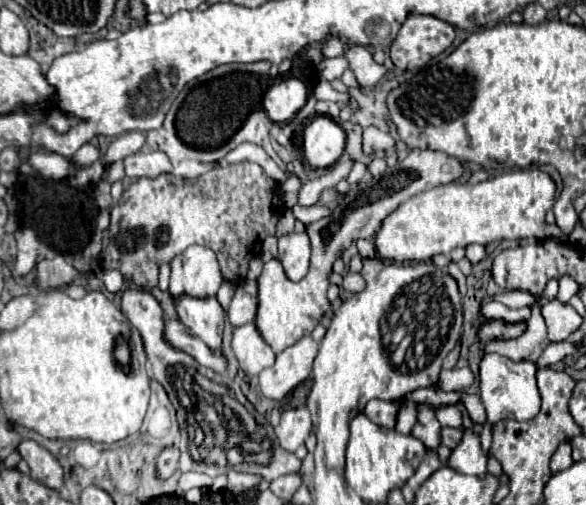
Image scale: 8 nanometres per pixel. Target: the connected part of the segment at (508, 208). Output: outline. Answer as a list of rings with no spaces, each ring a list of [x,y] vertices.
[[[540,170],[504,172],[480,184],[450,182],[402,202],[382,220],[382,226],[374,236],[374,246],[382,260],[424,262],[436,254],[466,248],[468,244],[488,246],[492,242],[516,238],[554,238],[556,242],[568,242],[556,226],[554,230],[544,226],[544,214],[554,206],[554,198],[556,184]]]

